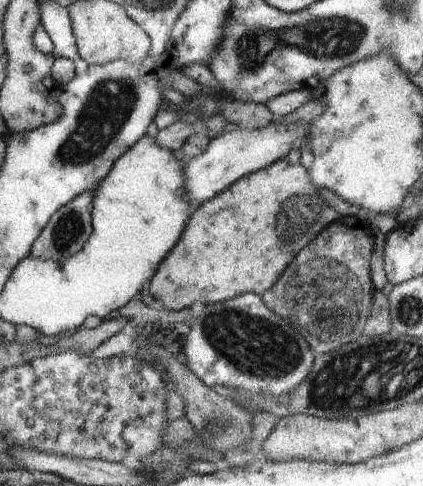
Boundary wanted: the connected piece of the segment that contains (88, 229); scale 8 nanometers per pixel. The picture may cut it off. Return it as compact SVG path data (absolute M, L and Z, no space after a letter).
M88 190L88 192L73 198L66 206L61 206L60 210L50 217L40 236L36 238L31 248L31 255L34 258L44 258L44 260L60 262L66 256L72 256L72 254L80 252L82 246L92 236L91 214L94 203L94 191Z

